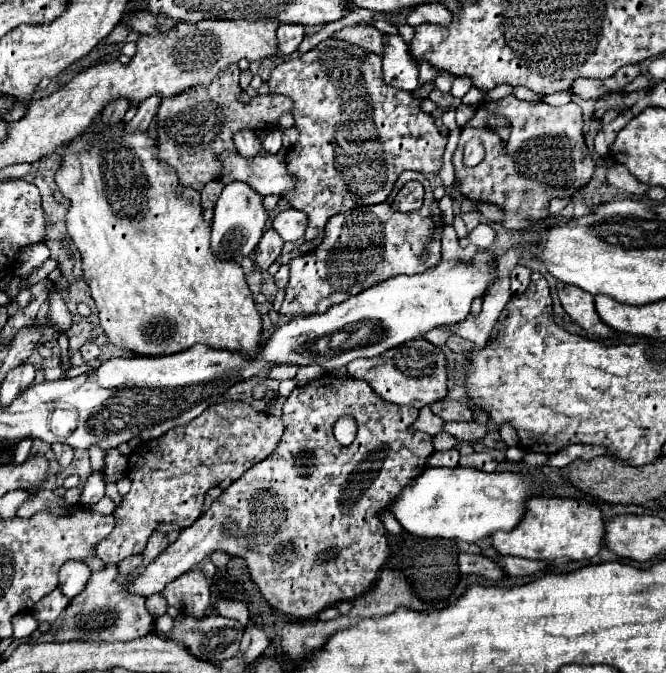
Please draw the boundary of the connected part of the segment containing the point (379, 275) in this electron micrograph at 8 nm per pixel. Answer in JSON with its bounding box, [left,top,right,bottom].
[280,172,444,316]

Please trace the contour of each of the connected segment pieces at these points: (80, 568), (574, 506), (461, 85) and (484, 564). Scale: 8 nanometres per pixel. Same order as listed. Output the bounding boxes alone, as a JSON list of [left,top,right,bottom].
[[58,562,90,598],[490,496,604,560],[450,78,472,98],[458,552,504,580]]

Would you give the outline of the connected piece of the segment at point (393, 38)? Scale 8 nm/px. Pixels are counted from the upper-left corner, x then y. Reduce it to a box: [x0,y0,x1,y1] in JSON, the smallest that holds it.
[382,34,418,90]

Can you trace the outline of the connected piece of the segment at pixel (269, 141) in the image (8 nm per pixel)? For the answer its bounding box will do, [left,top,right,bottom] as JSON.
[262,130,284,154]

